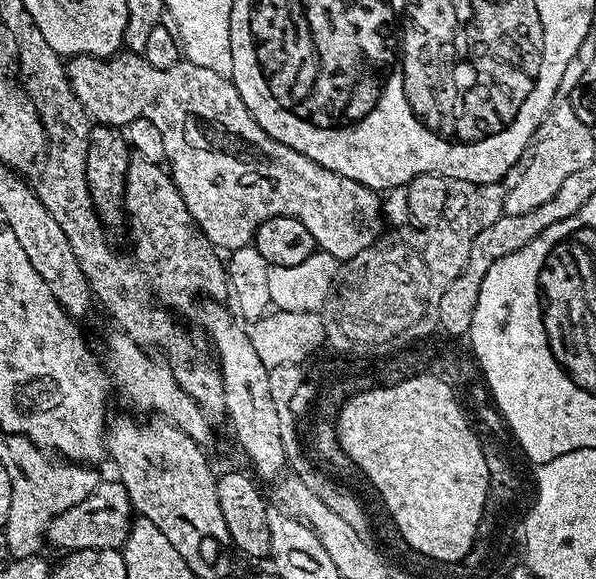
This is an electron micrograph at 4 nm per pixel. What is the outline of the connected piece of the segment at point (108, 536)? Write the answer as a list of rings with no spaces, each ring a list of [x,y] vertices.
[[[102,479],[95,486],[95,490],[91,490],[91,494],[87,494],[87,498],[79,502],[79,506],[71,506],[71,510],[63,510],[63,514],[59,514],[49,523],[47,540],[50,545],[53,543],[55,547],[65,552],[120,549],[129,536],[134,520],[133,506],[120,480]]]

